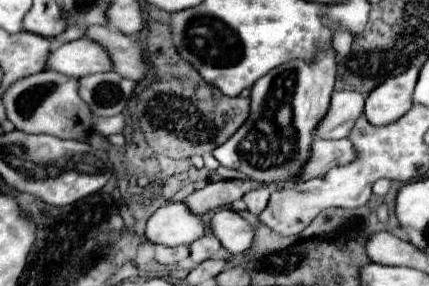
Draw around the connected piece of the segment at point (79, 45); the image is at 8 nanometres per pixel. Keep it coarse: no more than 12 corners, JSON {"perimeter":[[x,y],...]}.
{"perimeter":[[89,39],[53,49],[47,67],[69,77],[111,71],[109,55]]}

